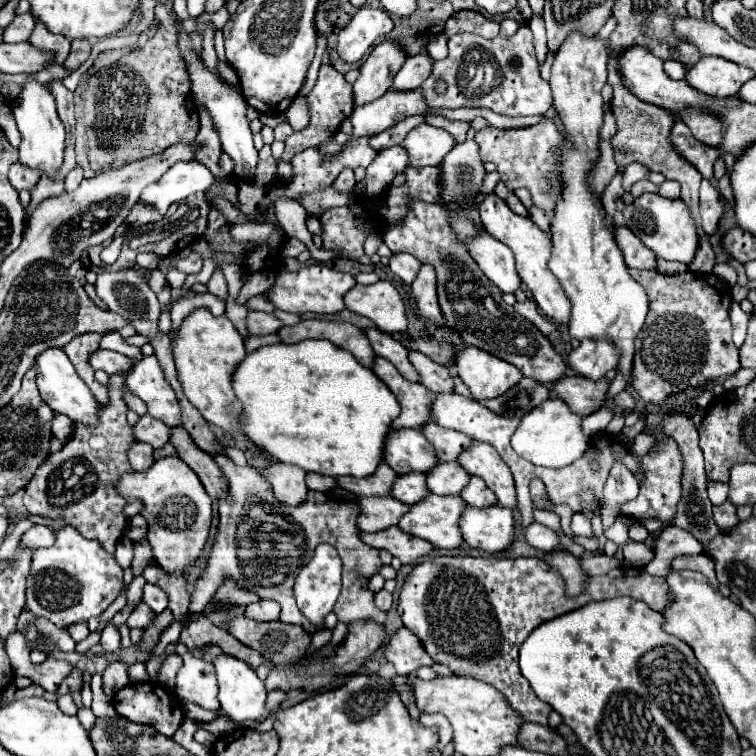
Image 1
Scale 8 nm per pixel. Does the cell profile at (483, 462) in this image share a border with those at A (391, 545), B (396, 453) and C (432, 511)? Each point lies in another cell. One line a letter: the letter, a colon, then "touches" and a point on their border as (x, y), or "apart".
A: apart
B: apart
C: apart

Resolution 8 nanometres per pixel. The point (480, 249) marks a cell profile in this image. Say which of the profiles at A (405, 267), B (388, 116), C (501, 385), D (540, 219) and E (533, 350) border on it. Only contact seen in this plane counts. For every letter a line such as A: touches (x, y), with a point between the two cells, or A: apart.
A: apart
B: apart
C: apart
D: apart
E: touches (472, 257)

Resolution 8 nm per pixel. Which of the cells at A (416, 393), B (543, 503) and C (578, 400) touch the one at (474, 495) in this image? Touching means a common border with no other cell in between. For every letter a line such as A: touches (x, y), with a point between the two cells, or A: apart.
A: apart
B: apart
C: apart

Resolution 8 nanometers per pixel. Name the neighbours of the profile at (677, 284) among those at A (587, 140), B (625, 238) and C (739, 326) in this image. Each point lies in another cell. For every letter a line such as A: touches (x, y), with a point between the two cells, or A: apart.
A: touches (643, 323)
B: touches (642, 269)
C: touches (731, 325)

